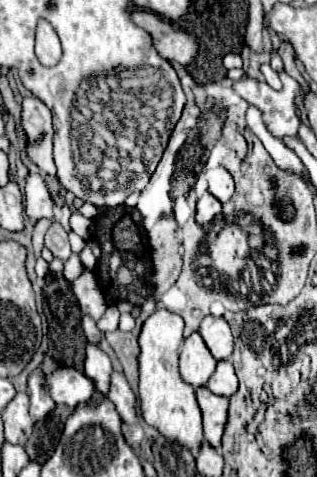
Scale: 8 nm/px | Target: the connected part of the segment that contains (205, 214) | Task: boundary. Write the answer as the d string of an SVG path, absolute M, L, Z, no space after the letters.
M206 192L200 200L198 200L198 208L196 208L196 222L206 226L212 222L212 218L222 210L222 204L218 202L218 198L214 198L210 192Z

